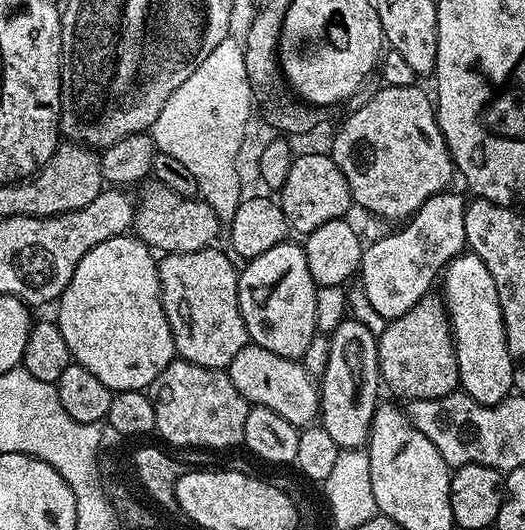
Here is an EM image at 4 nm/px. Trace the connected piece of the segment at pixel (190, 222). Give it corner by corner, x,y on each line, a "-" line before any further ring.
157,179
143,184
141,189
142,201
140,197
134,211
132,233
133,236
149,245
151,250
162,255
195,253
201,249
211,248
217,242
214,240
218,237
220,222
216,211
212,211
208,202
184,195
176,195
176,191
172,191

